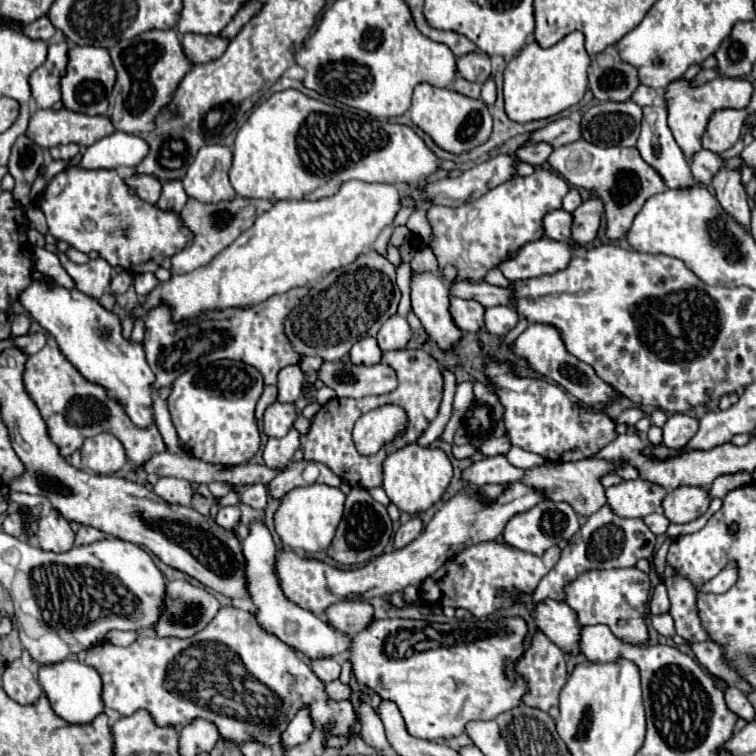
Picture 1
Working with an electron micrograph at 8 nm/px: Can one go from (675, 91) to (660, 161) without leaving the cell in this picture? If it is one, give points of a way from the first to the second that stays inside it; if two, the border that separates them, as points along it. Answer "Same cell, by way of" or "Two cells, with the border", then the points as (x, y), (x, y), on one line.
Two cells, with the border (662, 100), (666, 103), (668, 111), (669, 129), (671, 129), (677, 145), (683, 150), (686, 158), (688, 158)

